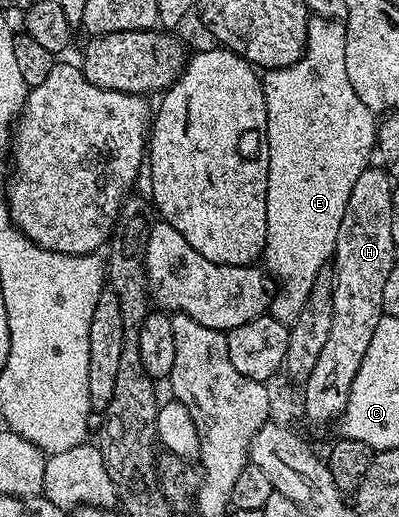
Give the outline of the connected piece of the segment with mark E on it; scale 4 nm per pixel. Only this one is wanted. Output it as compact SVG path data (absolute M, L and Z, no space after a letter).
M312 16L308 22L304 56L285 68L265 71L262 83L270 154L266 186L266 246L262 264L278 285L278 294L270 300L270 315L290 326L298 318L302 306L306 306L306 298L312 293L312 283L335 257L338 226L342 226L342 214L346 214L350 190L354 190L358 174L373 163L378 148L378 120L366 102L354 94L354 86L350 86L350 74L346 74L346 30L339 20Z

